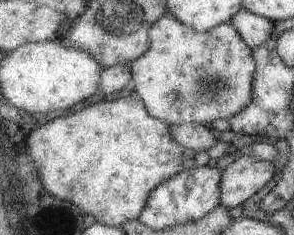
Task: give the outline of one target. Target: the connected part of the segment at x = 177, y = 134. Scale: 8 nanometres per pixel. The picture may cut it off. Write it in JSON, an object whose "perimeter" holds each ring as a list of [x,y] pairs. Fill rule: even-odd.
{"perimeter":[[[200,123],[170,124],[170,133],[184,148],[207,150],[216,145],[217,132]]]}

